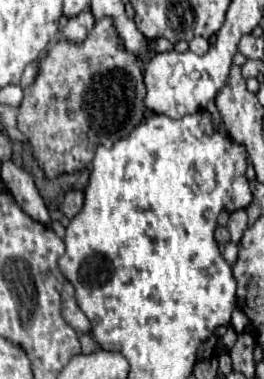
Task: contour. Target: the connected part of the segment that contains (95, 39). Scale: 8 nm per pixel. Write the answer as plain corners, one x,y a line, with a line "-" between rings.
102,16
96,20
92,32
82,44
58,40
48,54
40,60
40,76
36,82
24,90
24,100
18,112
18,128
26,134
34,158
48,178
56,178
64,172
76,172
86,168
96,152
98,144
112,146
116,140
124,138
128,130
136,128
144,118
144,74
140,62
122,46
116,32
114,20

